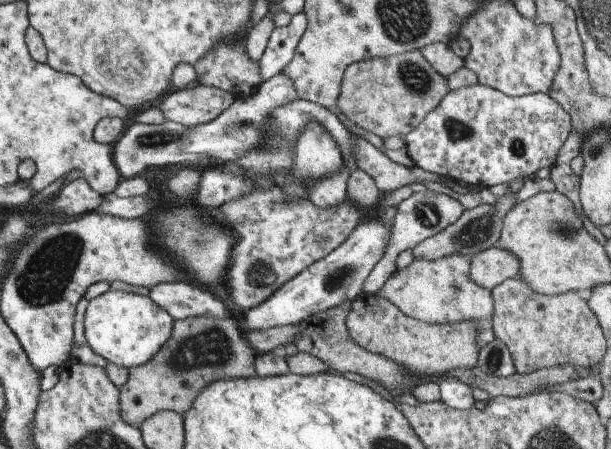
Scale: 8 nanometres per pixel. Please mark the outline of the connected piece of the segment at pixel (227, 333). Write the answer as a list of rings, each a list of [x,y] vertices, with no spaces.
[[[187,317],[180,321],[174,320],[170,337],[155,356],[142,365],[128,368],[127,380],[118,387],[121,418],[127,424],[138,427],[148,416],[153,416],[159,411],[173,411],[182,415],[200,390],[209,383],[227,379],[249,379],[255,376],[254,358],[257,355],[245,340],[242,330],[235,327],[233,318]]]

